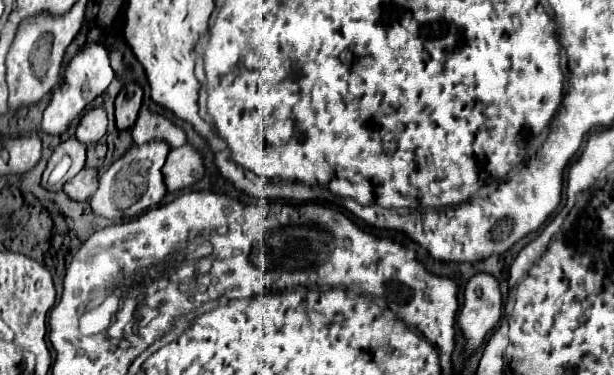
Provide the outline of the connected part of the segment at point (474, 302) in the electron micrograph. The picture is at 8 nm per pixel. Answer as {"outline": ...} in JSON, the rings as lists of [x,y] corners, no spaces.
{"outline":[[[477,272],[465,286],[465,302],[459,312],[459,326],[467,340],[465,356],[469,356],[485,336],[501,320],[501,290],[499,280],[493,274]]]}

